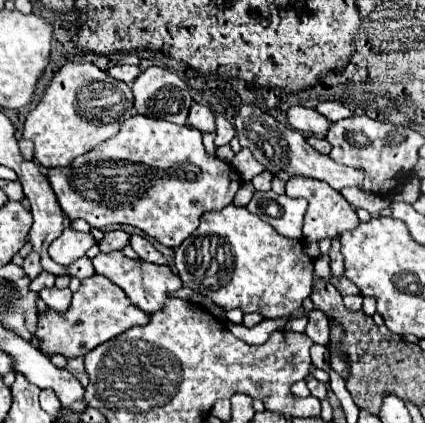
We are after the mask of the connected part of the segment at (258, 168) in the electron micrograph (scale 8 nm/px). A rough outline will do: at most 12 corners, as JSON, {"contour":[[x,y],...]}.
{"contour":[[248,149],[236,153],[230,165],[244,181],[264,171]]}

